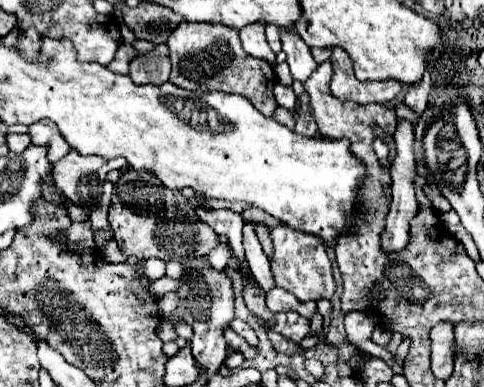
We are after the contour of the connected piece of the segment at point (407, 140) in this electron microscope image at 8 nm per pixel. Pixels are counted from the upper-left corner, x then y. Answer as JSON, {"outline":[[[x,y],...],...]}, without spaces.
{"outline":[[[400,121],[398,123],[398,129],[394,131],[394,141],[396,141],[398,155],[396,155],[396,159],[392,163],[392,169],[390,169],[390,175],[392,175],[392,201],[390,201],[390,211],[388,211],[384,233],[380,235],[384,253],[396,253],[396,251],[406,249],[408,237],[410,237],[410,221],[418,213],[418,201],[416,201],[414,183],[412,183],[412,179],[416,175],[416,169],[414,169],[414,151],[412,151],[414,129],[412,129],[410,121]]]}

